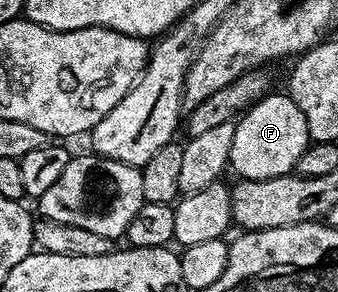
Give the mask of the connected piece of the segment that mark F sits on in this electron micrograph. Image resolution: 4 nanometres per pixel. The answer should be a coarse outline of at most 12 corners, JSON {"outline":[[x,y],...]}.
{"outline":[[269,92],[236,121],[228,163],[249,181],[289,176],[306,115]]}

